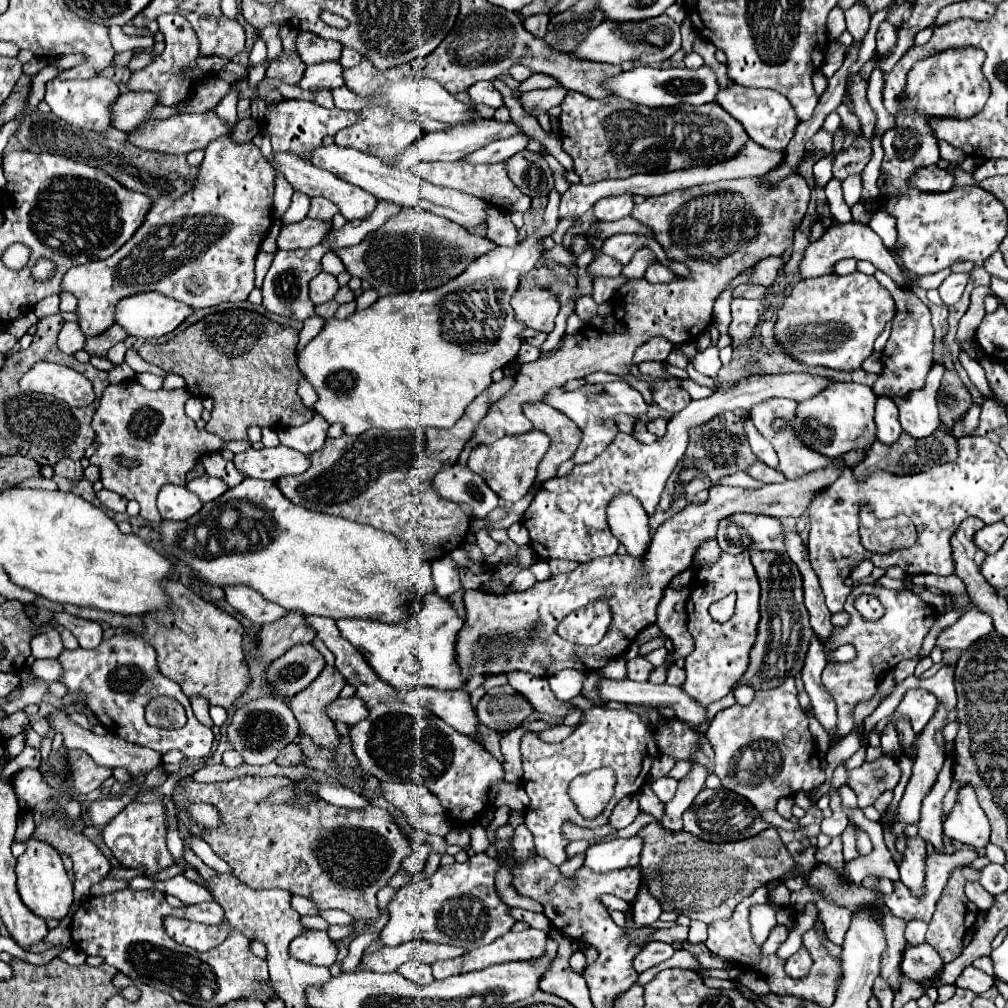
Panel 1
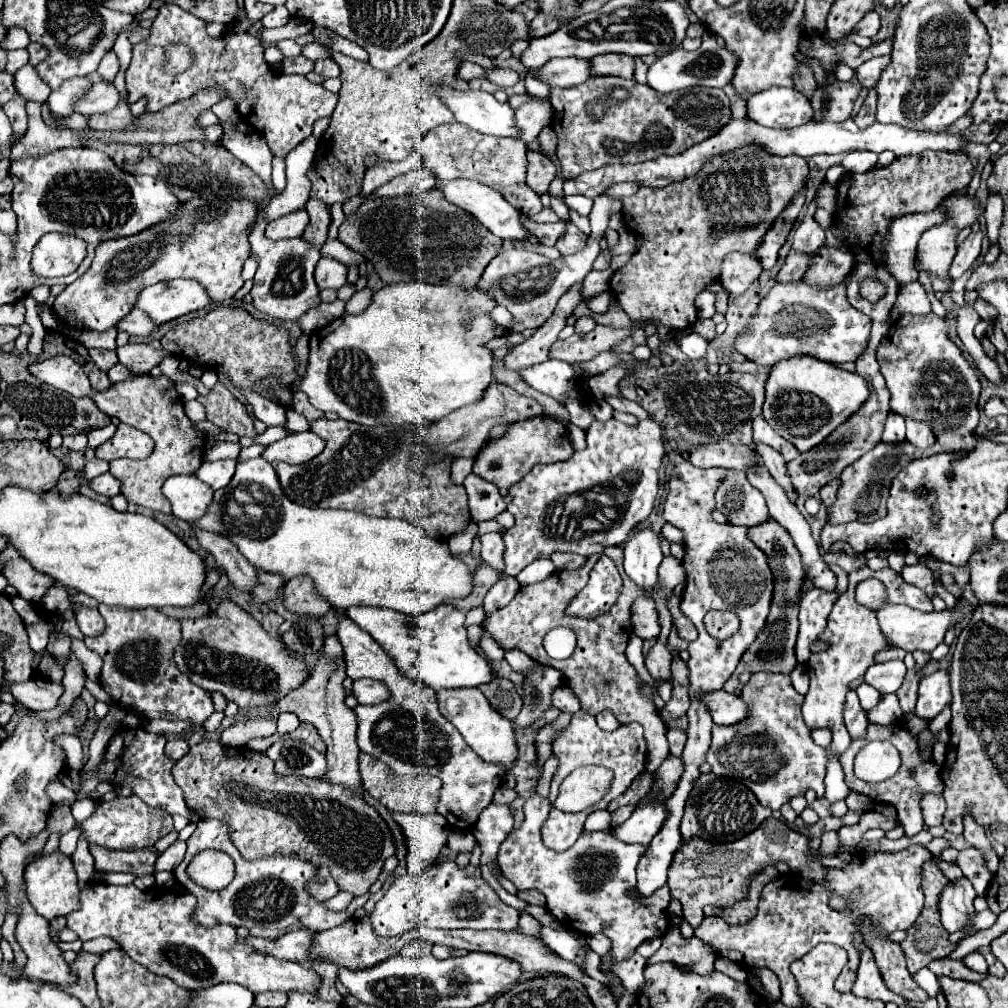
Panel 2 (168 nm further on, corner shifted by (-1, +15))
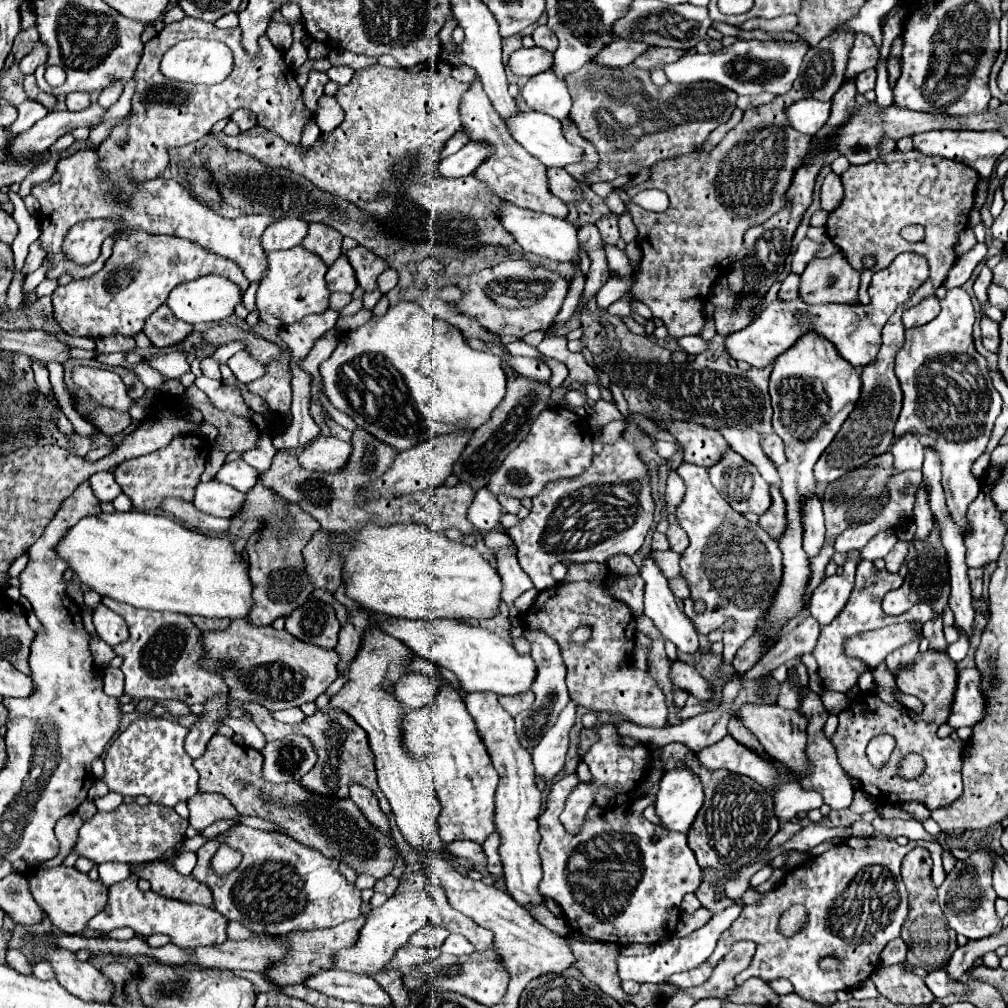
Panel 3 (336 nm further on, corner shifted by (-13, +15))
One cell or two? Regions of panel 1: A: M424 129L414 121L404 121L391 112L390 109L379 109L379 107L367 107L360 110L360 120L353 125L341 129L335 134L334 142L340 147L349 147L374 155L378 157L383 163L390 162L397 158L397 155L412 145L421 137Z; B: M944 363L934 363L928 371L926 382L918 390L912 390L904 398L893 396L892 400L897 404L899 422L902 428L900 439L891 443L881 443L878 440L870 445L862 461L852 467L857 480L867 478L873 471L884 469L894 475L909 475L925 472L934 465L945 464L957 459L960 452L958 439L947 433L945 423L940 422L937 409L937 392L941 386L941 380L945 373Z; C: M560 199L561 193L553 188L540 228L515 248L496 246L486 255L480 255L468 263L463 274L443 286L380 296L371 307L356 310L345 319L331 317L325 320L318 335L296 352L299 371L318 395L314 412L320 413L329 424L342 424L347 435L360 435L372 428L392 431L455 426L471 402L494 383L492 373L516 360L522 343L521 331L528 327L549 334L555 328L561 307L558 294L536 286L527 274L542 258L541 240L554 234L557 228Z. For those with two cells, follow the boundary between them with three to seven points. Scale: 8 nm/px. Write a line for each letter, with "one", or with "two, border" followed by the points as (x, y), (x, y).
A: one
B: two, border (940, 422), (932, 433), (921, 438), (914, 438), (904, 430), (902, 431)
C: two, border (526, 277), (520, 280), (509, 301), (515, 317), (526, 327)

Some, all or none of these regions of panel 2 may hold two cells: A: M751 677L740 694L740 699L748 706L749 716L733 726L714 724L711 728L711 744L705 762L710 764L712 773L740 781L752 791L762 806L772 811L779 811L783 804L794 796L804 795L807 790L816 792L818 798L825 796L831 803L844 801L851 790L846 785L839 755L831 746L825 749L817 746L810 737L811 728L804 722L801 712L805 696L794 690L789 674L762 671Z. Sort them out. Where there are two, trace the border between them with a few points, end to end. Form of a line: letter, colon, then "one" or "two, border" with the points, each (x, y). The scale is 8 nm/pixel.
A: two, border (825, 749), (826, 765), (823, 779), (825, 795)

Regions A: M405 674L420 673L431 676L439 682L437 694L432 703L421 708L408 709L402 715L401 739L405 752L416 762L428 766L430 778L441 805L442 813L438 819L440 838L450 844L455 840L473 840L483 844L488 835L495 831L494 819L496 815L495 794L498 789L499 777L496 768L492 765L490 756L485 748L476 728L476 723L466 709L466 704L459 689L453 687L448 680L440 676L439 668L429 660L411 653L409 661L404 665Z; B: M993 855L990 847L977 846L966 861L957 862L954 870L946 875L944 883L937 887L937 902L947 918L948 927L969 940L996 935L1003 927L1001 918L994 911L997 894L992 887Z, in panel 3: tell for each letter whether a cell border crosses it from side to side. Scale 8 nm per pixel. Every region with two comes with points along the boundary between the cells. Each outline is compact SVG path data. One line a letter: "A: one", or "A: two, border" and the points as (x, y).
A: one
B: one

